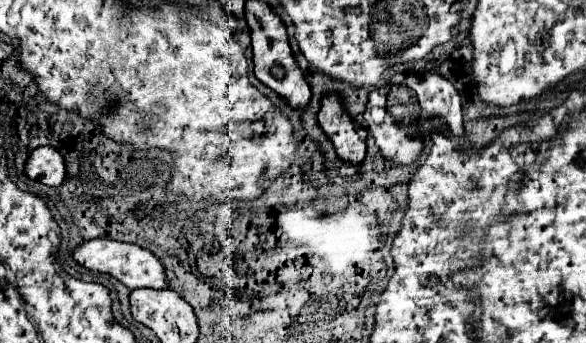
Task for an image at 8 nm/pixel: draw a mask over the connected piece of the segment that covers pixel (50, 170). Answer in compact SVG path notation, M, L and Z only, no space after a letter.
M36 147L24 165L24 173L48 187L60 187L66 177L66 167L62 155L54 147Z

